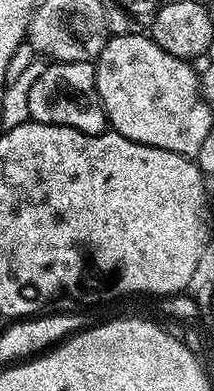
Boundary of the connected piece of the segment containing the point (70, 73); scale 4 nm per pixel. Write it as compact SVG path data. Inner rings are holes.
M49 62L41 77L31 86L29 97L31 122L69 127L87 135L103 135L109 130L108 118L96 88L95 62Z

